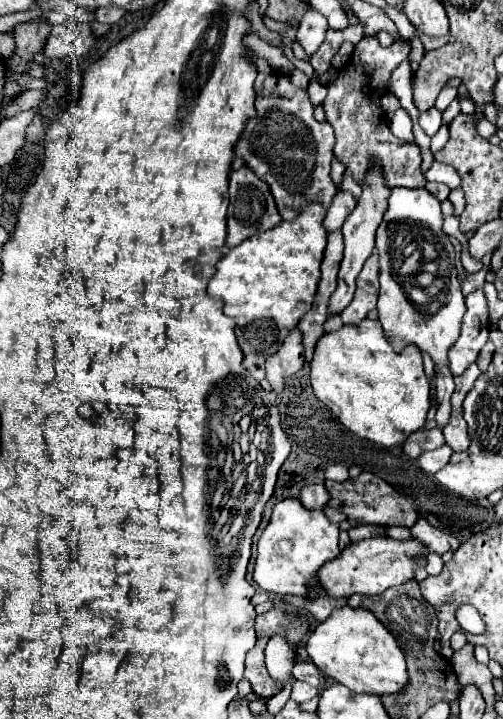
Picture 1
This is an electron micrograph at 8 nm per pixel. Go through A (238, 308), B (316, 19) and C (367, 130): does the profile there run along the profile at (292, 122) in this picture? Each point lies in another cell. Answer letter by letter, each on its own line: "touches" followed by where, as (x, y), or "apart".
A: touches (302, 206)
B: apart
C: touches (334, 136)

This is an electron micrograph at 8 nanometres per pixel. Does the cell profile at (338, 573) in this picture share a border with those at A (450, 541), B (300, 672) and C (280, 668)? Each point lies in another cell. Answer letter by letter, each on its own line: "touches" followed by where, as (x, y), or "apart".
A: touches (422, 541)
B: apart
C: apart

